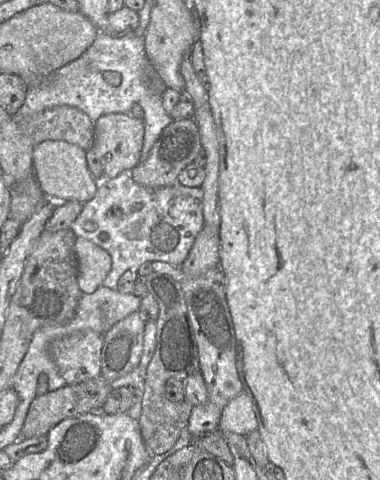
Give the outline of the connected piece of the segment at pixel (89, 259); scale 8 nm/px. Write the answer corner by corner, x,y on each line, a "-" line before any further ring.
82,237
75,241
75,252
79,263
78,284
87,294
95,292
108,275
112,259
110,254

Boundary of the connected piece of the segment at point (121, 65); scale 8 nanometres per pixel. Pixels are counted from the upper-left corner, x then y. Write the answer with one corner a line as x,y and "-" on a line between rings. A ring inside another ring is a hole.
99,32
93,44
80,57
53,72
39,85
29,86
24,104
15,115
29,116
48,108
67,105
83,111
95,123
103,115
130,114
133,104
139,104
144,111
141,162
144,161
162,130
173,118
163,108
161,95
144,84
144,73
150,63
145,53
144,38
137,35
114,38
-
106,72
120,73
121,84
117,87
109,85
104,77

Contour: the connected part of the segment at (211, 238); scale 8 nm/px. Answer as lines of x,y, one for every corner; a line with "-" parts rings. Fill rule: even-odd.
205,223
182,264
188,276
199,276
211,268
219,267
219,228

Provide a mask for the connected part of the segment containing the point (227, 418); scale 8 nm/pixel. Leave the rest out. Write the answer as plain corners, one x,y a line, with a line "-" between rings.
246,392
231,399
223,408
218,429
243,436
258,430
253,403

